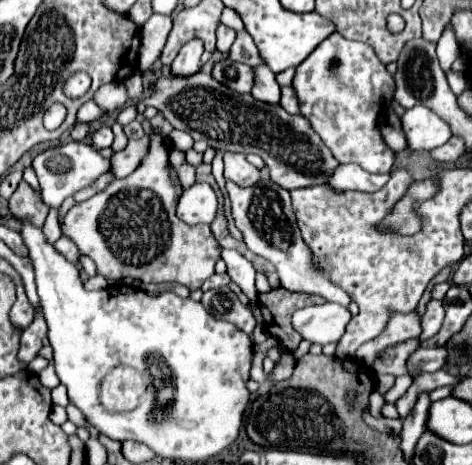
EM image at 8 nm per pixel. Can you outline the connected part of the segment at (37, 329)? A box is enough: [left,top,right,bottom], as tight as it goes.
[18,307,46,363]

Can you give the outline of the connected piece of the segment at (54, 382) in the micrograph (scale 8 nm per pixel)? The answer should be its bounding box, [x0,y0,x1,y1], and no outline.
[38,363,60,389]

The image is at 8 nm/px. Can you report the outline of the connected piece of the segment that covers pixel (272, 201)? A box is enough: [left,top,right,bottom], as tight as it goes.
[226,175,350,307]

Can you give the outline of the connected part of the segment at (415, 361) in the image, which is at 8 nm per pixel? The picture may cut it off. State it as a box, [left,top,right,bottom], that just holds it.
[408,345,450,375]

